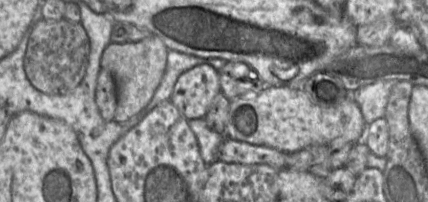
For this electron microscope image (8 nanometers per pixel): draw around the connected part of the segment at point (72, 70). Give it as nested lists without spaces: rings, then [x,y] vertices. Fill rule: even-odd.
[[[65,18],[58,21],[40,19],[32,27],[24,57],[24,70],[37,90],[49,95],[63,95],[82,81],[89,53],[90,41],[80,22],[69,22]]]

